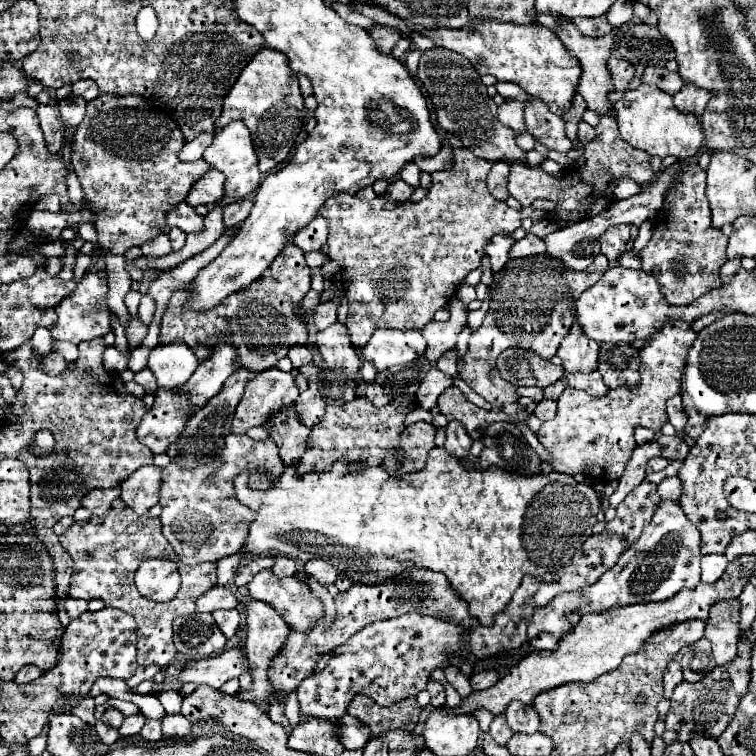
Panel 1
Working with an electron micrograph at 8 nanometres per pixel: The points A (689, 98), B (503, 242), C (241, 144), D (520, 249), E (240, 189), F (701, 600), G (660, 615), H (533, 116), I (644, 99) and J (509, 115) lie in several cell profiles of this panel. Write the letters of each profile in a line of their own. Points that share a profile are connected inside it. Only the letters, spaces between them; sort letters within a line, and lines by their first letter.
A
B
C E
D
F G
H
I
J

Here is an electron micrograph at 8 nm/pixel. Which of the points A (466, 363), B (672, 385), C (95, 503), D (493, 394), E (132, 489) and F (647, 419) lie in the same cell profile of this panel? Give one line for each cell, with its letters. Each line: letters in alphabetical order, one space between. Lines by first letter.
A D
B F
C
E

